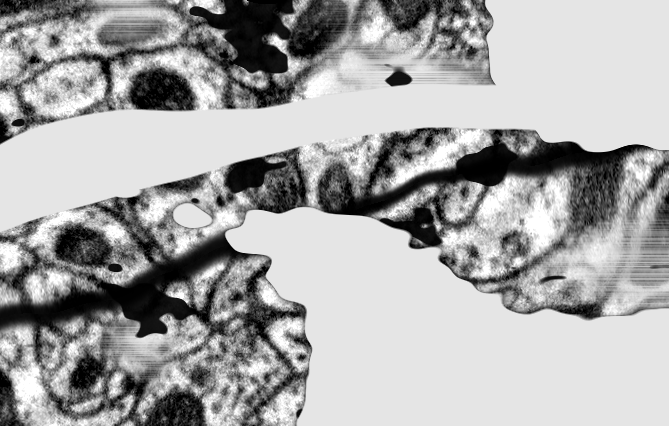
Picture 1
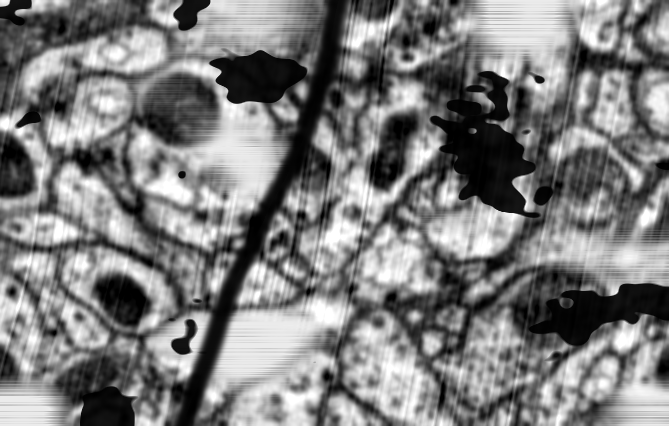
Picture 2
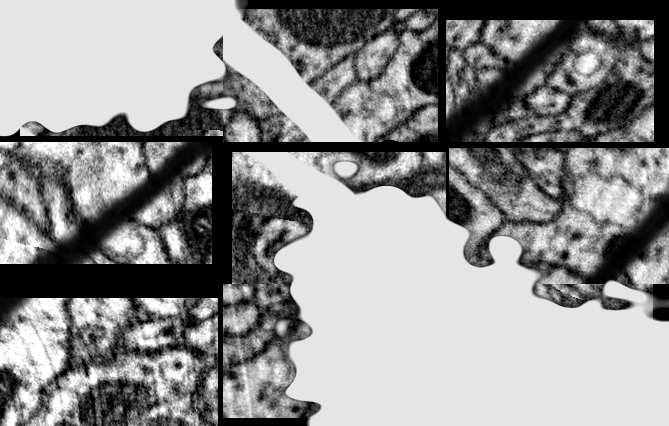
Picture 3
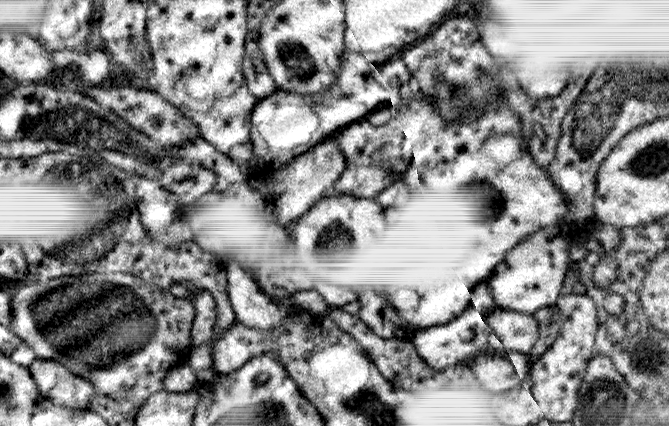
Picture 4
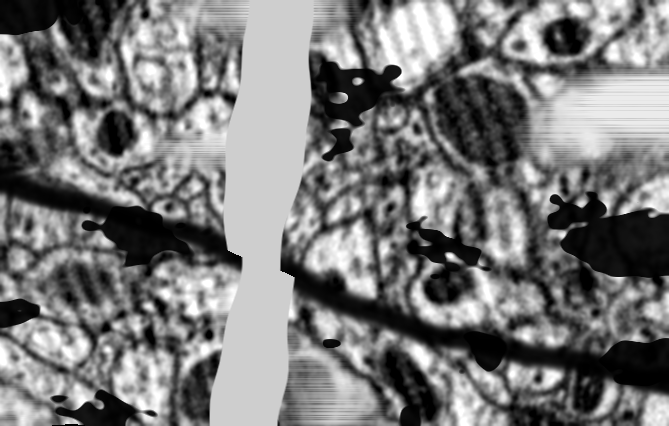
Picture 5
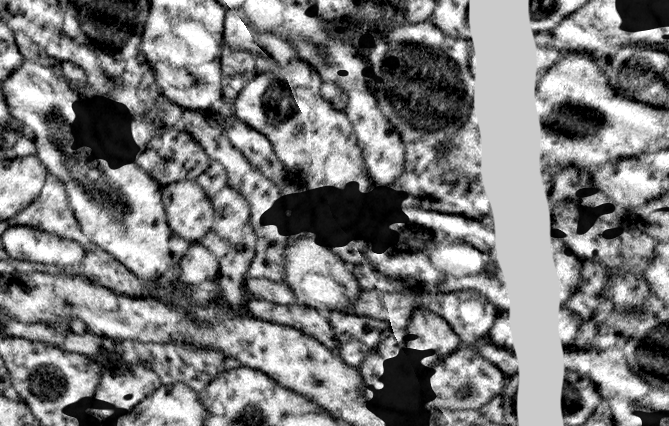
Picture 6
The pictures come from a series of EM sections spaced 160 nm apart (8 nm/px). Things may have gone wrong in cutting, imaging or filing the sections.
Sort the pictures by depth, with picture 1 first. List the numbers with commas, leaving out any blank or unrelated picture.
1, 2, 3, 4, 5, 6

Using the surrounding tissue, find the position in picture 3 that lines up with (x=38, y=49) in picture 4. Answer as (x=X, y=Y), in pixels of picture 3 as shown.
(x=209, y=309)

